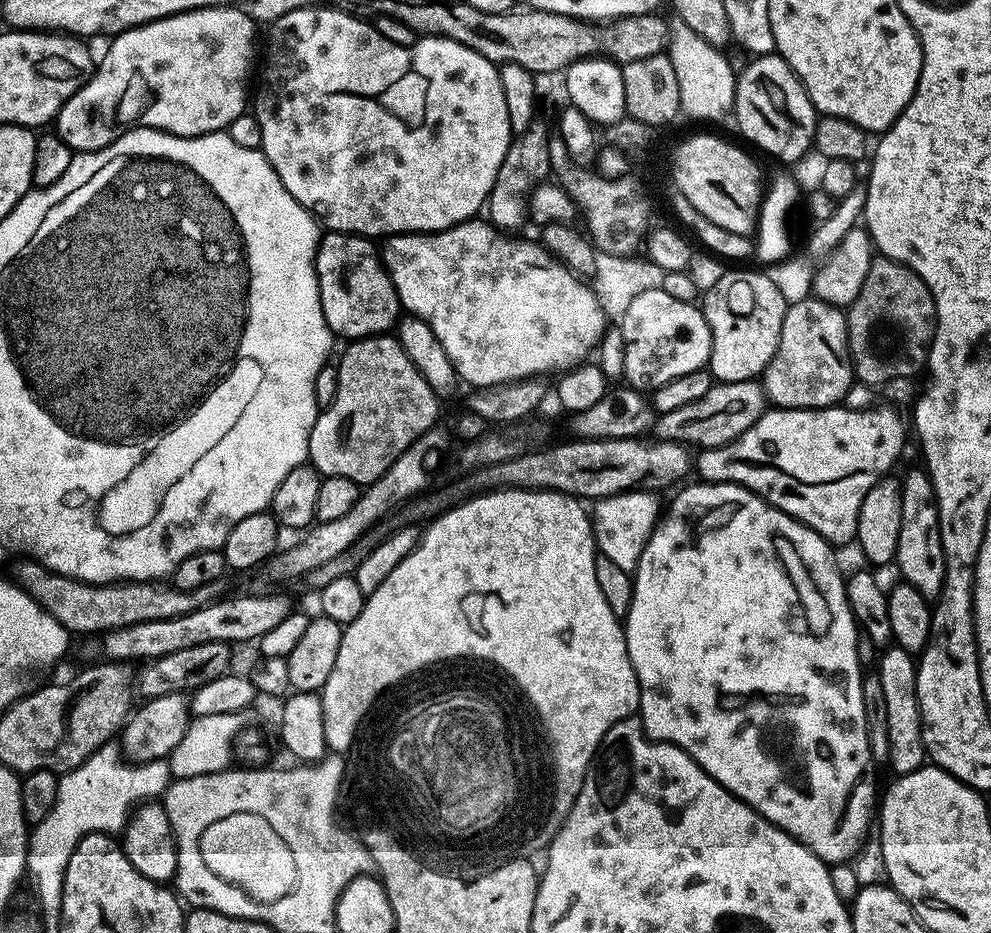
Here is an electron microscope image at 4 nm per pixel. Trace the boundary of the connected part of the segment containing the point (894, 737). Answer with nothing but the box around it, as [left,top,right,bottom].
[878,646,926,776]

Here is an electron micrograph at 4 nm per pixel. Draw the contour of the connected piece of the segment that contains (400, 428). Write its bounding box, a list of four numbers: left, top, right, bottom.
[308,334,441,486]

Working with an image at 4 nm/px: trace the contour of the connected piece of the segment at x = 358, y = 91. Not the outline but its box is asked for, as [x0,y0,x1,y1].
[254,6,514,238]

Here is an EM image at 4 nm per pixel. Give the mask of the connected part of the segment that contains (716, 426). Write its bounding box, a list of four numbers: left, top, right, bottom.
[654,380,766,449]

